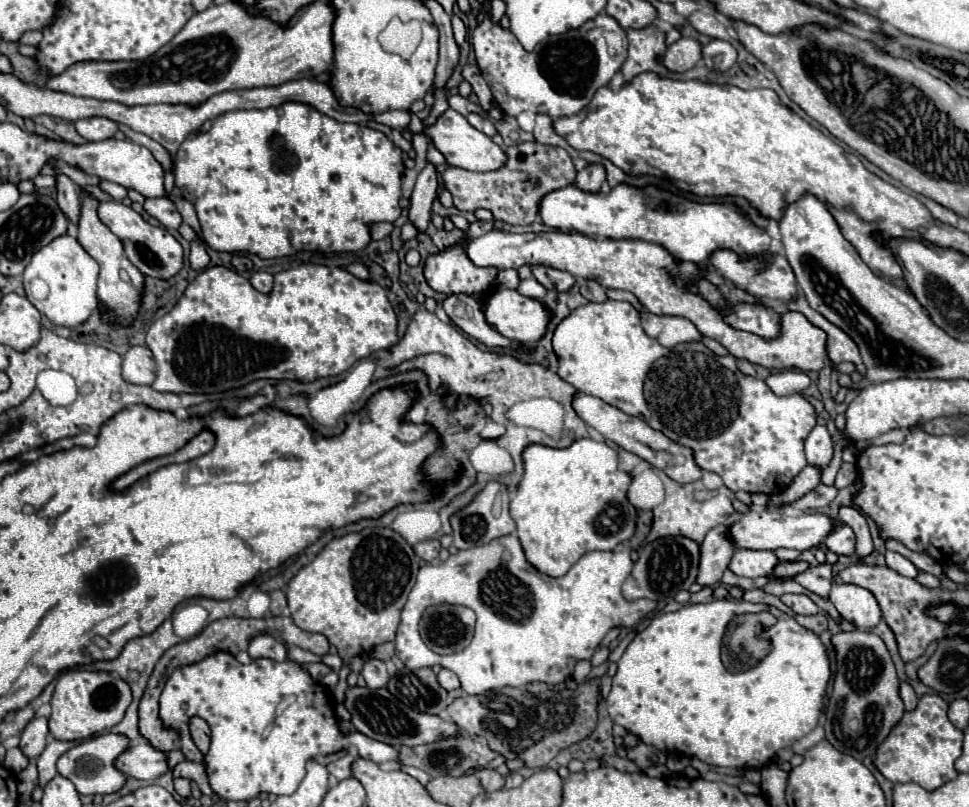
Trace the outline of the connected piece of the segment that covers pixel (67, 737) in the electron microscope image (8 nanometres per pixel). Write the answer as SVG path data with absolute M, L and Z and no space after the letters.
M66 671L56 681L52 695L50 733L58 741L82 741L96 733L112 729L124 717L124 711L132 703L132 691L124 679L108 671Z

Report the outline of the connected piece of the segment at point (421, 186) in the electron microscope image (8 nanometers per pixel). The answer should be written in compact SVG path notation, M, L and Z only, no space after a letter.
M426 165L416 181L414 193L410 197L410 213L408 219L410 223L420 231L426 233L428 223L430 223L430 209L432 209L432 201L436 199L436 189L438 189L438 175L436 175L436 167L434 165Z

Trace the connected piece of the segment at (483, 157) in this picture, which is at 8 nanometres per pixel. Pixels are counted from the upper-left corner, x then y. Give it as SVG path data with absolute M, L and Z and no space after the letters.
M450 107L444 111L444 115L436 119L434 125L424 125L424 135L430 139L430 143L444 155L446 163L452 167L460 167L466 171L494 171L506 163L504 151L488 135L484 135L482 131L466 123L466 117L462 117Z

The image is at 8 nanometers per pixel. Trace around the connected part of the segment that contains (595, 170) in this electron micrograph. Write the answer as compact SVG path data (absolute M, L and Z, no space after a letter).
M600 163L586 165L576 175L576 187L580 187L582 191L590 191L590 193L600 191L600 185L604 181L606 181L606 171L604 171L604 165L600 165Z

